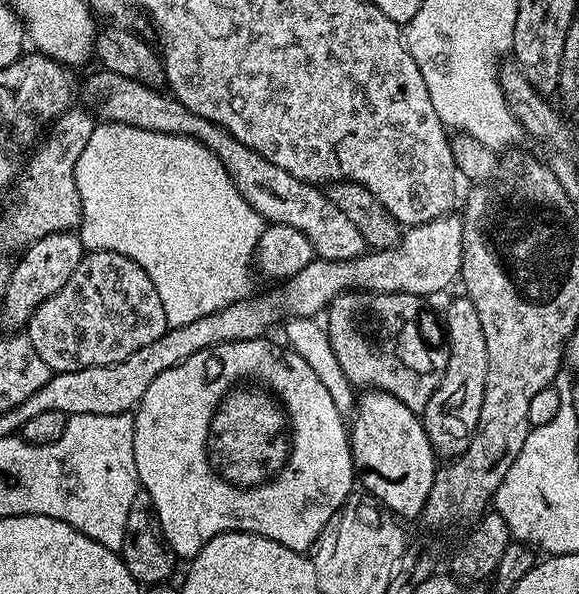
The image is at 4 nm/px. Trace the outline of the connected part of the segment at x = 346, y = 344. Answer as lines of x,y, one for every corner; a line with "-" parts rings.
352,291
333,299
325,310
333,355
352,385
393,395
417,414
422,414
433,391
441,387
447,366
445,329
440,318
438,321
427,310
427,304
424,298
408,293

